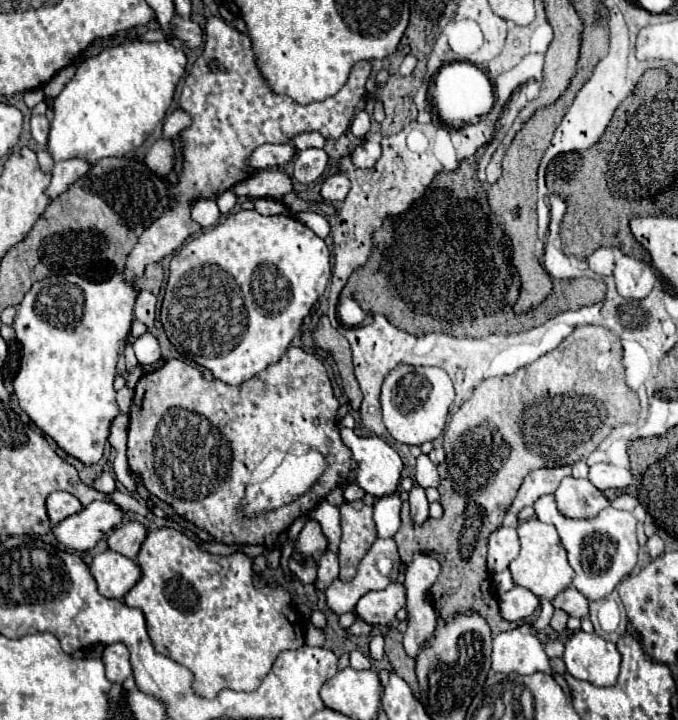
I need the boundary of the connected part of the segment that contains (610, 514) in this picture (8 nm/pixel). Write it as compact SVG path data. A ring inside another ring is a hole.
M553 494L541 496L535 504L535 514L541 522L553 524L561 536L561 542L567 550L569 564L575 570L573 586L587 598L587 600L601 600L613 592L613 588L625 578L637 564L637 536L635 536L635 526L637 520L631 512L615 510L613 506L603 508L597 516L587 516L587 518L569 518L563 516L555 504Z

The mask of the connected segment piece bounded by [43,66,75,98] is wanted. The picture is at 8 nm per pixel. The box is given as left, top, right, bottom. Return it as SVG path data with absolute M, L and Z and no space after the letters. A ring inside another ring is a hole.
M67 66L61 72L57 72L57 76L53 76L53 80L49 80L49 84L43 86L43 92L47 98L55 98L65 86L67 82L75 76L75 66Z

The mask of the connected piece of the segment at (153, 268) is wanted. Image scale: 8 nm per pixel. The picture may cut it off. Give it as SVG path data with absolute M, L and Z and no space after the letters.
M151 264L149 268L145 268L145 272L141 276L135 278L135 288L137 290L149 290L149 292L159 292L163 286L163 268L161 264Z

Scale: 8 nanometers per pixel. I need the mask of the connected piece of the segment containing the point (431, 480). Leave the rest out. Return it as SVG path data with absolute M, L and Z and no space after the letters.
M421 454L417 458L417 468L415 468L415 478L417 478L417 484L421 488L439 488L439 474L437 474L437 466L429 460L429 456Z

